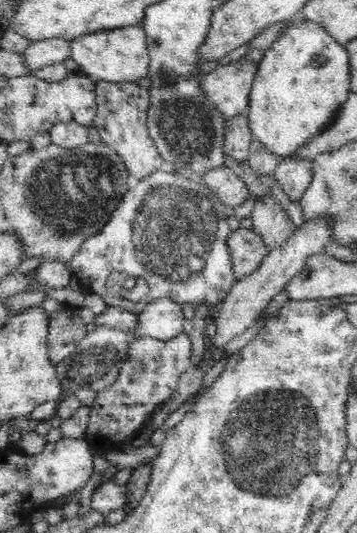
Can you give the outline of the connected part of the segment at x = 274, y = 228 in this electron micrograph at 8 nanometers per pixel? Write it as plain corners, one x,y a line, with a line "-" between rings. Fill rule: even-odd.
257,198
251,219
252,231
262,237
270,251
292,235
291,219
272,198

